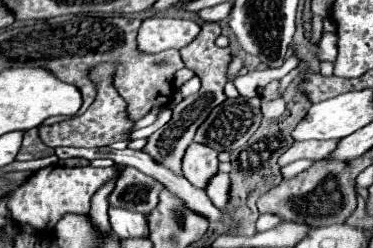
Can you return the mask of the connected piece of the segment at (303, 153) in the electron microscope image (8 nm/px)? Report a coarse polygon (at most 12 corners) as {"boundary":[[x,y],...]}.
{"boundary":[[296,141],[282,157],[280,165],[296,159],[324,159],[338,145],[328,141]]}

